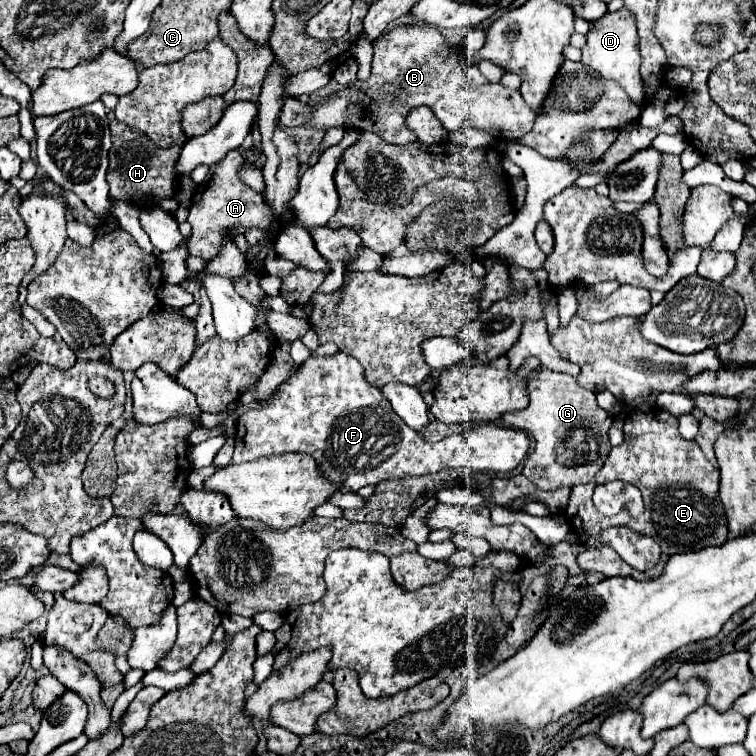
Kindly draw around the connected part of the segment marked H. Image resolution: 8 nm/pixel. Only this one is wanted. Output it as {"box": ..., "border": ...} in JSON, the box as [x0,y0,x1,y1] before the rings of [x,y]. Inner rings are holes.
{"box":[108,120,180,204],"border":[[[112,120],[110,132],[120,132],[112,140],[112,150],[108,154],[110,166],[108,166],[108,186],[110,186],[110,196],[136,204],[144,194],[152,194],[152,200],[156,198],[166,198],[174,196],[178,178],[174,174],[174,162],[180,156],[180,146],[172,148],[158,148],[148,136],[142,132],[130,130],[126,124]]]}

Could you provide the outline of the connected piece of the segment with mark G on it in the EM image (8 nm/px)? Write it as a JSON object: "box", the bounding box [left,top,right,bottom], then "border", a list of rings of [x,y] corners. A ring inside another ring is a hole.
{"box":[502,368,614,492],"border":[[[540,368],[536,374],[530,376],[528,394],[530,404],[526,410],[502,416],[504,426],[528,432],[534,438],[536,446],[534,452],[526,458],[522,474],[538,490],[544,492],[590,482],[594,474],[602,468],[612,448],[608,440],[608,430],[614,416],[598,406],[594,392],[582,388],[568,374],[550,372],[546,368]]]}

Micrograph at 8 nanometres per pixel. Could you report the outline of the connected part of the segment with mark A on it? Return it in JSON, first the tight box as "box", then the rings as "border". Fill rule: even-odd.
{"box":[188,148,274,260],"border":[[[240,148],[228,152],[222,162],[210,166],[208,178],[196,190],[196,200],[192,200],[190,214],[188,214],[188,222],[192,226],[192,236],[188,240],[188,252],[192,256],[200,256],[202,260],[210,260],[220,248],[224,232],[230,232],[234,236],[236,244],[240,246],[240,250],[246,252],[244,232],[248,228],[252,228],[252,226],[260,226],[260,228],[274,226],[272,210],[264,204],[262,194],[254,192],[250,186],[246,186],[244,182],[238,180],[236,172],[244,160],[256,162],[258,154],[254,154],[252,150],[240,150]]]}

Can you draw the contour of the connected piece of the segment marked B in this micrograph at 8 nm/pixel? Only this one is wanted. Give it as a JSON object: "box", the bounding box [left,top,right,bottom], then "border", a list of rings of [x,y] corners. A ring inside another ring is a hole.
{"box":[278,26,534,144],"border":[[[398,26],[386,36],[373,42],[372,76],[366,82],[354,82],[352,90],[346,94],[334,94],[322,104],[310,110],[308,104],[292,96],[284,96],[282,112],[278,116],[280,126],[312,124],[328,130],[330,126],[358,128],[376,132],[390,144],[410,144],[416,140],[414,132],[406,126],[406,114],[420,104],[432,108],[442,126],[452,130],[482,128],[492,132],[496,138],[518,140],[530,132],[534,124],[534,110],[526,106],[518,90],[506,88],[502,84],[472,86],[466,78],[466,64],[460,66],[460,54],[448,58],[448,46],[444,46],[444,36],[430,26]]]}

